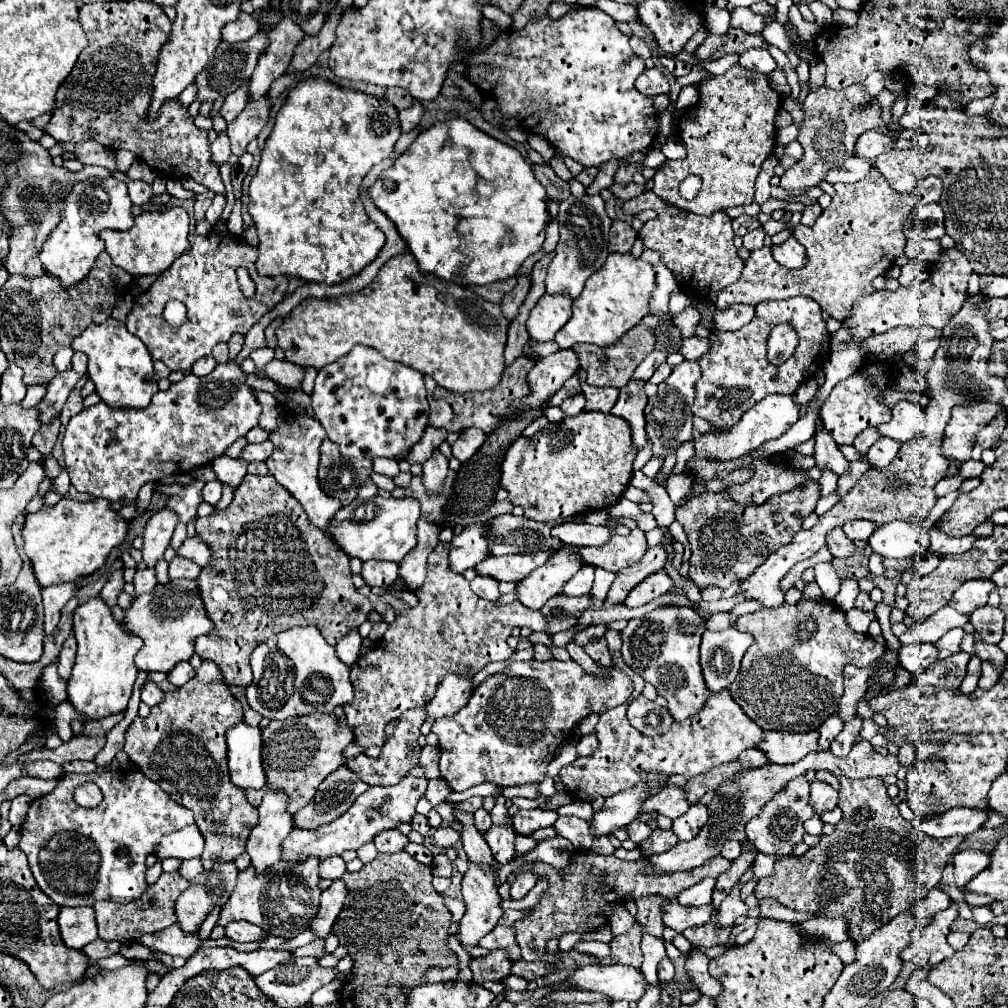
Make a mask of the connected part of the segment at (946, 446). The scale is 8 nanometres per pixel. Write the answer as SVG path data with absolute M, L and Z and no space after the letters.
M972 402L954 408L954 418L948 422L942 438L942 456L958 464L970 458L974 434L982 430L1004 408L994 402Z

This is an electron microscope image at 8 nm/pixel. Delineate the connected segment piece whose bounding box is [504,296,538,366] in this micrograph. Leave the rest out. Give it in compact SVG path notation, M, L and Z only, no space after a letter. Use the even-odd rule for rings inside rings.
M526 296L524 304L520 306L520 314L518 318L510 324L508 328L508 342L506 342L506 354L504 354L504 362L506 366L510 366L522 352L524 344L528 342L528 334L526 334L526 320L528 320L528 314L530 314L530 308L538 302L538 298L534 296Z

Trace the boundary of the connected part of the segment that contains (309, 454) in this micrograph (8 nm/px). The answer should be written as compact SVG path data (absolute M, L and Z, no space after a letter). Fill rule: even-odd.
M286 412L282 414L278 428L270 432L268 440L274 444L274 452L266 460L268 472L276 478L278 484L282 484L304 506L310 522L316 524L320 530L328 530L330 518L334 516L334 512L340 510L340 502L320 492L320 484L316 480L316 470L318 470L318 460L320 460L318 448L324 438L326 438L326 432L318 420L296 414L296 412Z

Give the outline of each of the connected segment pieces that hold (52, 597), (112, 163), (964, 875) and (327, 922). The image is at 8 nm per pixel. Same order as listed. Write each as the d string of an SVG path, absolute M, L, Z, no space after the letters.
M74 582L68 584L56 584L42 590L42 604L44 604L44 634L50 636L56 630L56 624L60 620L60 610L64 604L74 596Z
M84 142L84 144L76 144L74 146L74 156L78 162L82 164L96 164L96 166L104 166L110 172L116 172L116 158L114 158L114 150L104 148L102 144L96 142Z
M964 850L956 852L954 856L954 876L958 882L958 888L962 888L968 880L972 880L976 874L980 874L990 864L990 854L982 850Z
M334 880L332 886L322 892L322 896L320 896L320 910L314 916L314 920L310 922L310 930L314 932L316 938L324 940L328 936L334 920L340 914L340 908L344 906L346 896L348 896L348 888L344 886L342 880Z

